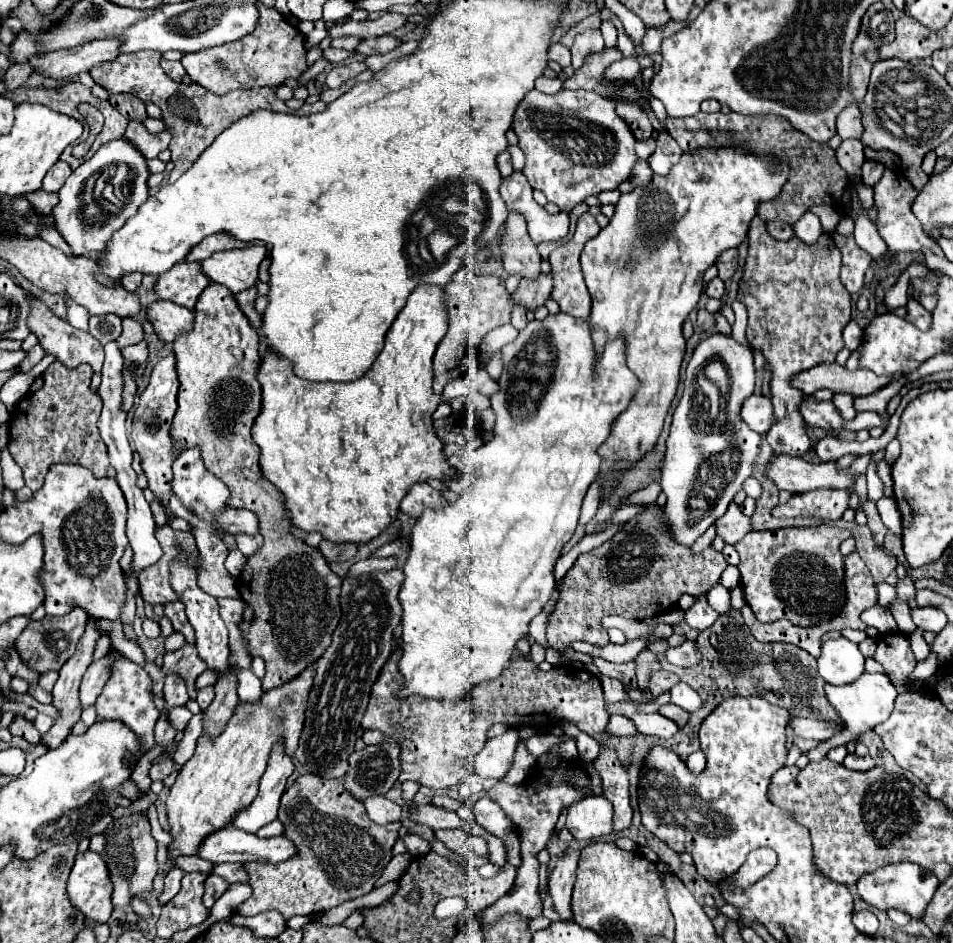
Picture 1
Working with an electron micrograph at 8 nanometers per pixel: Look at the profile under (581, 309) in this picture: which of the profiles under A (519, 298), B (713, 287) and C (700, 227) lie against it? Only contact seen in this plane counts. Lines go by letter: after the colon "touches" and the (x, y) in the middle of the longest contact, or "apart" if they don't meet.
A: touches (553, 285)
B: apart
C: touches (583, 276)

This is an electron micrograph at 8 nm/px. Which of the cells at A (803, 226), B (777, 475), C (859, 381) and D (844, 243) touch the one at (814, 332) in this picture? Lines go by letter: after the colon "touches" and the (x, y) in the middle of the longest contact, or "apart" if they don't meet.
A: touches (806, 242)
B: touches (787, 454)
C: touches (802, 371)
D: touches (840, 265)

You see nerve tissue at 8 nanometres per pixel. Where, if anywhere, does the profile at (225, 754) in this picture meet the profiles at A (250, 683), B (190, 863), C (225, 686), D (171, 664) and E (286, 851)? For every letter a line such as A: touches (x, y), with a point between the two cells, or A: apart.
A: touches (251, 702)
B: touches (184, 856)
C: touches (223, 726)
D: apart
E: touches (207, 836)

